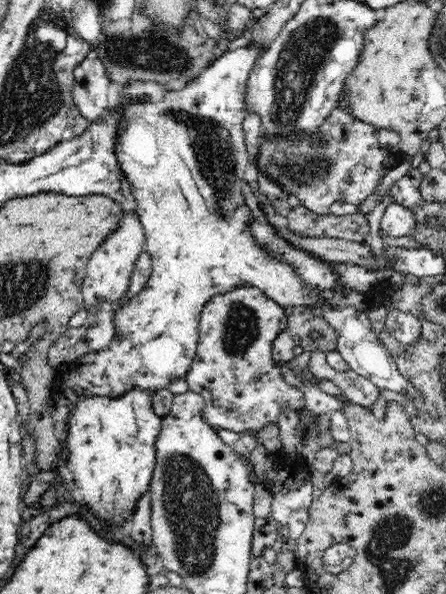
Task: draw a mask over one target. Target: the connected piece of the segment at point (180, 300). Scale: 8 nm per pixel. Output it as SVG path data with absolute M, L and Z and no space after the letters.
M247 44L234 51L226 50L222 56L209 65L196 82L187 84L181 90L167 91L158 102L140 101L128 103L124 107L123 125L117 130L116 156L119 169L130 185L132 196L139 209L137 215L145 232L145 242L152 259L152 274L146 287L137 295L120 306L113 316L115 336L104 350L88 352L76 358L71 364L61 367L53 385L53 394L49 400L50 417L53 428L66 448L67 418L75 408L65 395L67 388L78 397L124 396L127 390L142 389L153 392L168 388L176 378L185 378L194 357L199 341L199 320L204 304L213 295L224 294L238 287L258 287L266 291L282 307L302 306L314 309L319 304L323 317L333 328L341 357L350 369L368 378L380 389L404 395L408 399L418 400L423 397L419 390L400 374L397 364L388 349L376 336L368 315L354 306L332 308L332 305L320 304L317 290L310 289L301 281L300 275L282 259L276 259L260 247L248 230L250 207L244 203L242 190L246 187L244 169L249 163L245 134L242 122L248 116L245 108L246 84L255 62L262 54L256 44Z

